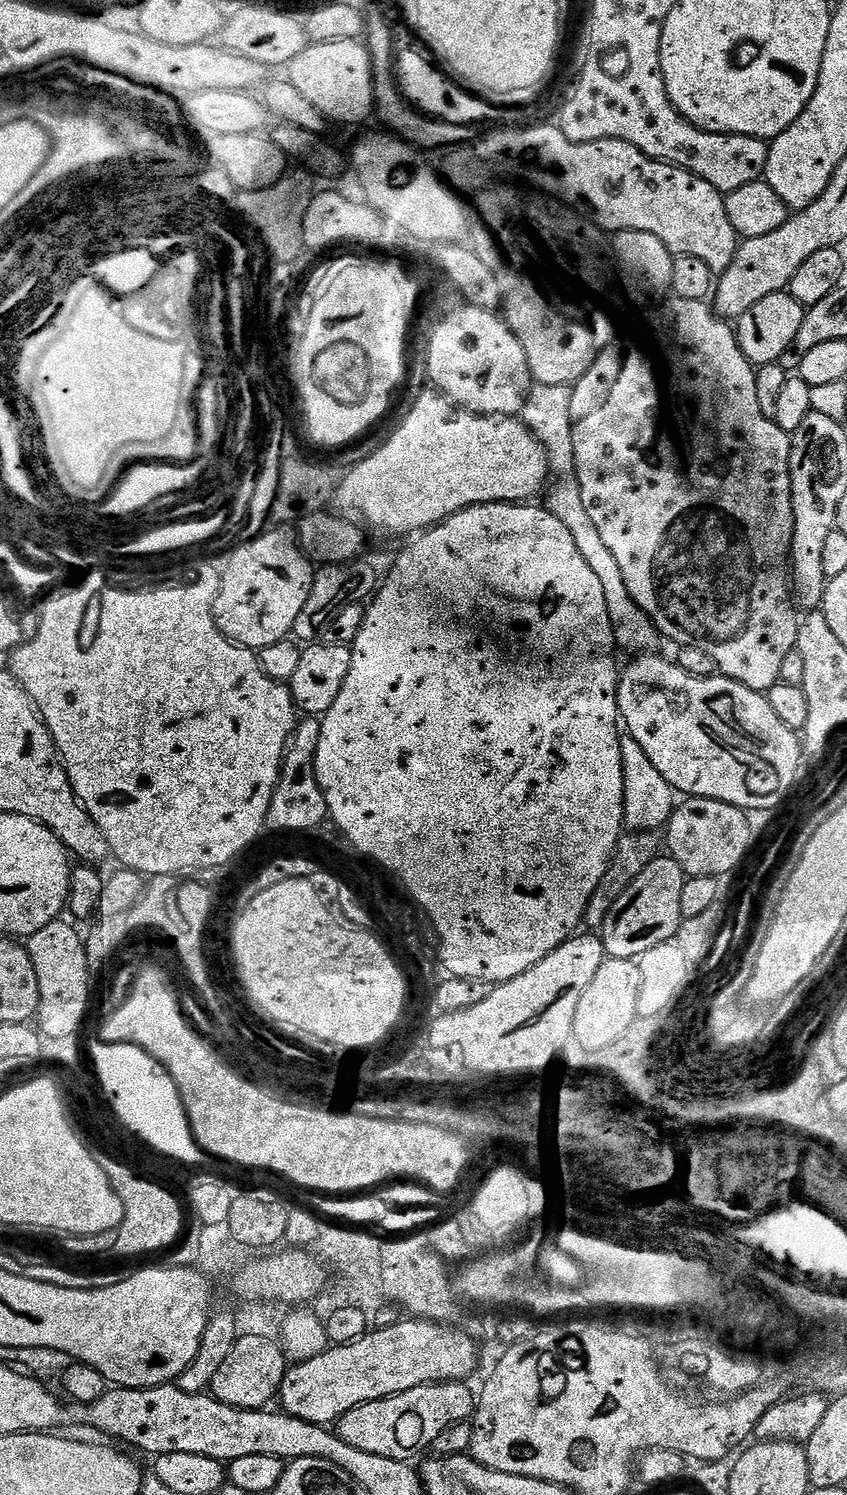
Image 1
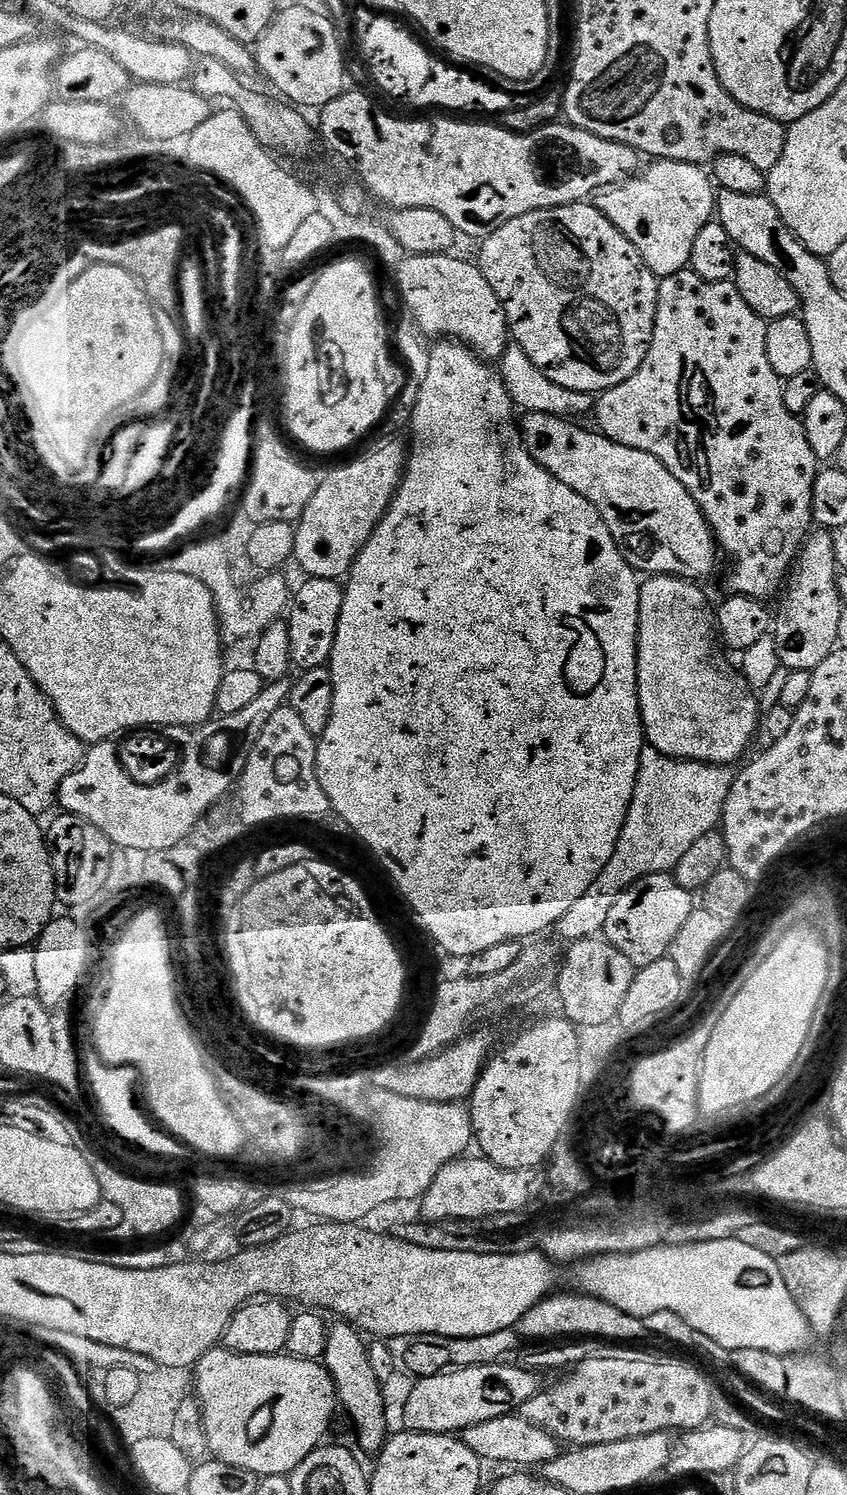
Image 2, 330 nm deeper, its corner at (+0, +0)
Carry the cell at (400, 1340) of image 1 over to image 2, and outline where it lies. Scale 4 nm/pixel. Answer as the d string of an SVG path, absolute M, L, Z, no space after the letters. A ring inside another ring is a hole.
M217 1346L207 1352L199 1364L194 1368L194 1396L199 1401L201 1414L204 1416L206 1438L208 1439L208 1451L215 1459L222 1462L230 1462L230 1466L242 1466L242 1470L250 1470L258 1477L288 1476L314 1451L321 1447L324 1435L332 1424L332 1415L338 1412L336 1398L336 1384L323 1363L314 1360L303 1360L300 1357L289 1354L277 1354L275 1356L243 1356L237 1352L229 1352L223 1346Z

